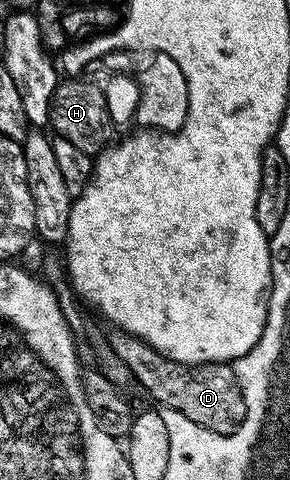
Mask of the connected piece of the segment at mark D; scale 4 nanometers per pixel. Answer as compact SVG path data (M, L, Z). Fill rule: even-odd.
M113 330L108 333L110 348L119 356L119 362L126 364L132 379L141 383L141 388L153 400L158 400L161 408L179 410L182 421L190 425L206 428L227 436L235 432L245 422L245 399L241 393L241 383L233 373L232 363L184 364L167 358L147 342L130 332Z

